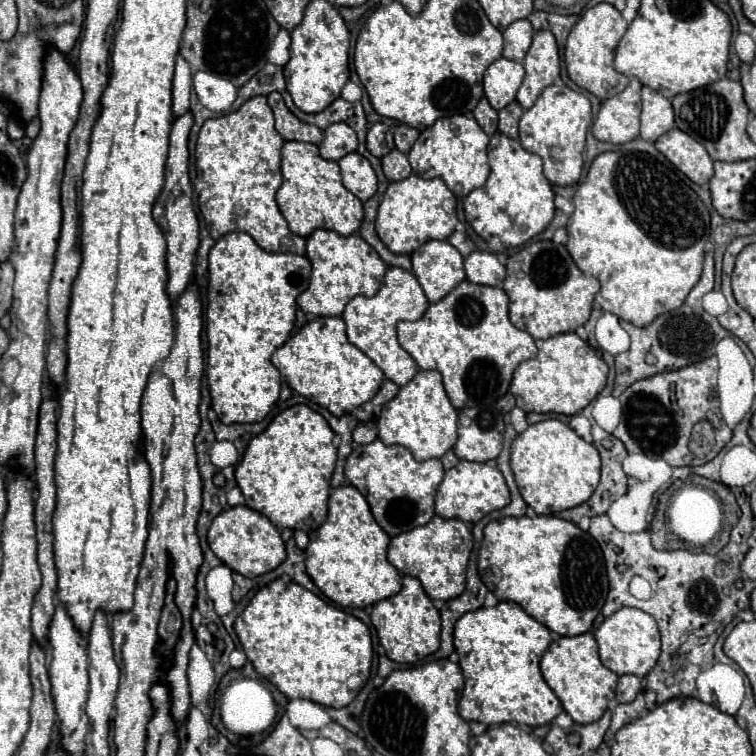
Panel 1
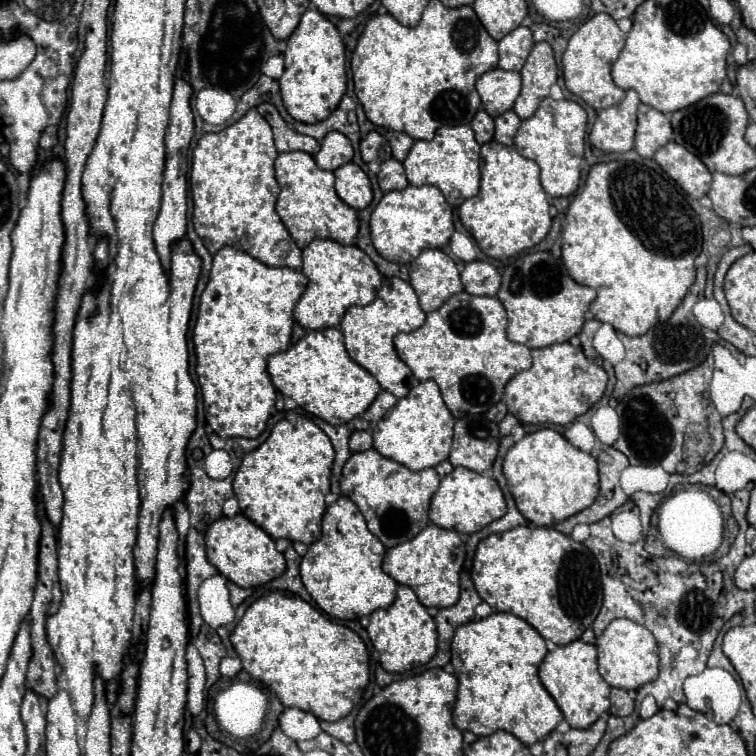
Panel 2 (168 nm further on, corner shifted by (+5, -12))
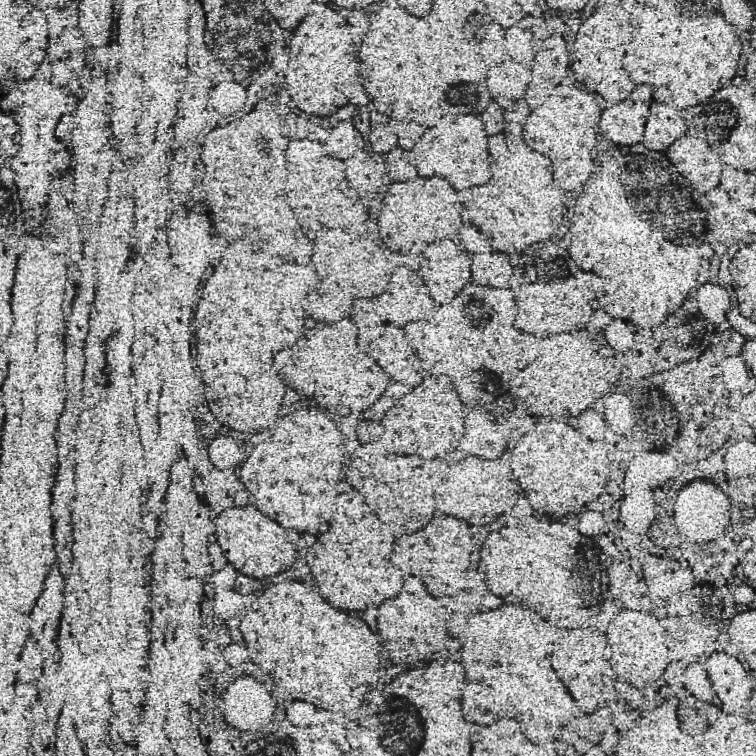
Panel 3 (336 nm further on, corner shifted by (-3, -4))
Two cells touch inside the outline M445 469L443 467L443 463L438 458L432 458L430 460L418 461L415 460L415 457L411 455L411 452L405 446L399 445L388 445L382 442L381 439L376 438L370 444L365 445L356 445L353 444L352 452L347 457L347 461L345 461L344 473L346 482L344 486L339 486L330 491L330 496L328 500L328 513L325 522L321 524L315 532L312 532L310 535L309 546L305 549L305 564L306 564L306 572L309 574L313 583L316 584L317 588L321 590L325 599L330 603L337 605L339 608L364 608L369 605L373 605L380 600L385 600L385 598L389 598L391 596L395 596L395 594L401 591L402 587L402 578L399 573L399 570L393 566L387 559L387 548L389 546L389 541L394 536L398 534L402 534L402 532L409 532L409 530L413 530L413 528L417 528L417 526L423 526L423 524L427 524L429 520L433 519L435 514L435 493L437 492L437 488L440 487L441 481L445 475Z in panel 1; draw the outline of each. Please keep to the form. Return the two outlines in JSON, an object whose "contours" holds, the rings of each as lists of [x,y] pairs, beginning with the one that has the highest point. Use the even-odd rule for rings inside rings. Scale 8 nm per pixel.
{"contours":[[[[379,438],[370,444],[353,444],[344,467],[346,482],[363,494],[377,524],[391,538],[423,526],[436,516],[435,493],[445,471],[440,459],[415,460],[405,446],[388,445]]],[[[345,483],[330,491],[328,513],[325,522],[310,535],[305,549],[306,572],[321,590],[325,599],[339,608],[364,608],[385,600],[401,591],[402,578],[399,570],[387,559],[391,537],[377,524],[369,503],[357,488]]]]}

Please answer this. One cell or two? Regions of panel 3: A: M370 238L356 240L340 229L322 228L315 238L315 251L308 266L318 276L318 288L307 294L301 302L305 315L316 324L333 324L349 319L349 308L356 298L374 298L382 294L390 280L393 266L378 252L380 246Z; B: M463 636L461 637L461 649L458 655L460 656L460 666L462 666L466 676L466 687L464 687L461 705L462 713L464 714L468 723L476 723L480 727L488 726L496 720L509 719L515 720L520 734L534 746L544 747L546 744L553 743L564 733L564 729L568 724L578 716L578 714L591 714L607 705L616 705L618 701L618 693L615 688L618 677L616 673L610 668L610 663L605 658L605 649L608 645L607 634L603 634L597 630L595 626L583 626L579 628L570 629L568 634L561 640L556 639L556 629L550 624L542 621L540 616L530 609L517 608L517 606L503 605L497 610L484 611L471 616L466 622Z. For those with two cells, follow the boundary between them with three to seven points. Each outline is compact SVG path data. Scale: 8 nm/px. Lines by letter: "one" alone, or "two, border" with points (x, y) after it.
A: one
B: two, border (557, 641), (550, 654), (551, 666), (580, 711)

